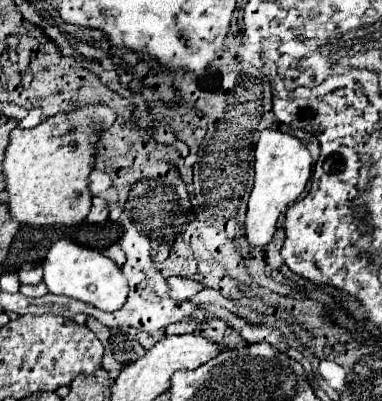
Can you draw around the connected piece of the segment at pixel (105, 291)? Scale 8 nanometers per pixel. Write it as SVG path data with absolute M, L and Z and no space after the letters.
M59 239L51 245L51 251L47 253L43 267L45 267L43 281L45 281L47 289L55 295L69 295L83 303L95 305L103 311L117 311L123 307L123 303L127 299L129 283L127 283L125 275L121 273L119 265L115 261L111 261L97 249L83 247L69 239Z

